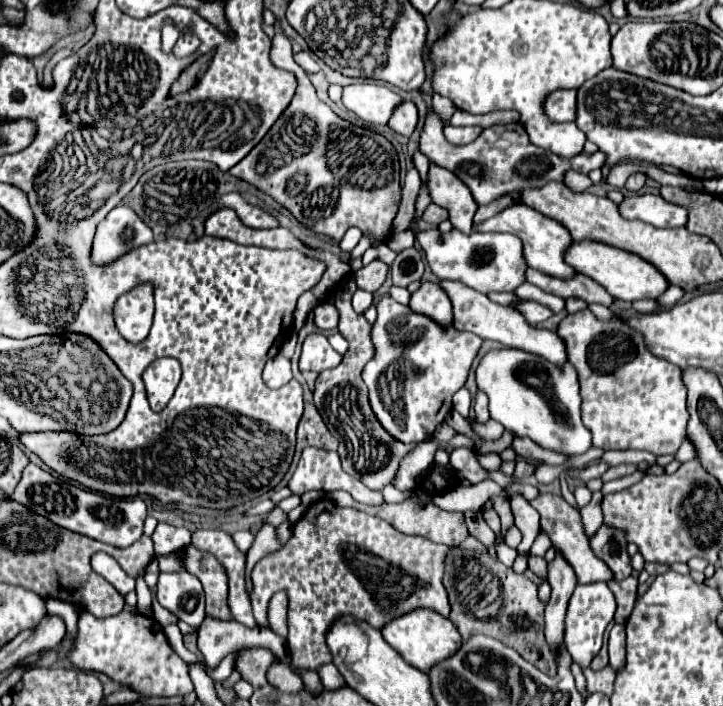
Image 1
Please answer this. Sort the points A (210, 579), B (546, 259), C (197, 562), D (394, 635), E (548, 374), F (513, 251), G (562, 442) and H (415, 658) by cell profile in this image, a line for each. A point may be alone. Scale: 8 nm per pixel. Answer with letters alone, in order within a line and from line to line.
A C
B
D H
E G
F

